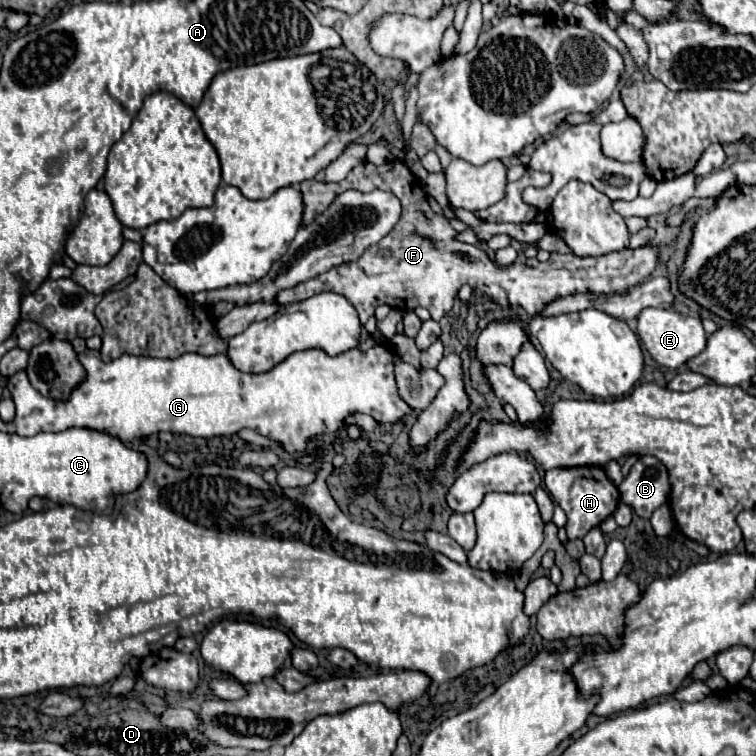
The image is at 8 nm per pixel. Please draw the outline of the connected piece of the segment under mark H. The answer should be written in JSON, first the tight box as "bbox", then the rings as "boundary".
{"bbox":[544,467,620,539],"boundary":[[[604,467],[550,469],[544,473],[544,487],[554,499],[554,503],[558,503],[568,517],[566,523],[568,539],[582,539],[592,527],[600,525],[606,517],[610,517],[620,503],[620,493],[616,485],[608,479]]]}

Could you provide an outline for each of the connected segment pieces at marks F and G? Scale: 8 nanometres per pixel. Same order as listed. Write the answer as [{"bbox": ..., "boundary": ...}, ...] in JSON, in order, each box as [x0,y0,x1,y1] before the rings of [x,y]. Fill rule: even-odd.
[{"bbox":[300,161,658,325],"boundary":[[[364,161],[338,183],[326,183],[318,179],[306,179],[300,183],[306,205],[302,217],[304,225],[314,221],[314,217],[322,213],[322,209],[326,209],[334,201],[334,197],[346,189],[358,189],[362,193],[388,189],[398,195],[402,203],[402,217],[398,227],[394,227],[378,245],[366,249],[366,253],[358,261],[334,267],[326,271],[326,277],[322,277],[322,289],[334,289],[334,293],[344,295],[356,307],[362,325],[368,321],[370,315],[374,315],[374,309],[378,305],[390,305],[392,309],[402,311],[414,310],[418,306],[426,307],[432,313],[432,319],[440,321],[452,309],[452,299],[456,297],[462,283],[468,283],[476,295],[490,297],[504,309],[508,301],[510,305],[520,305],[528,315],[540,315],[544,307],[550,305],[556,297],[578,293],[622,295],[642,283],[646,277],[650,277],[650,273],[658,265],[656,247],[638,247],[626,249],[622,253],[608,253],[606,259],[576,257],[572,253],[552,253],[552,257],[538,267],[526,267],[520,263],[496,267],[482,249],[458,243],[454,239],[456,231],[444,217],[436,215],[430,209],[426,193],[418,185],[418,179],[402,161],[390,161],[390,165],[384,167],[376,167]]]},{"bbox":[8,343,412,453],"boundary":[[[376,343],[368,351],[360,353],[360,349],[350,349],[340,355],[330,357],[322,349],[306,349],[288,355],[282,363],[272,367],[266,373],[244,373],[242,387],[242,371],[230,365],[226,355],[204,357],[198,353],[184,353],[178,359],[154,359],[154,357],[134,357],[122,355],[110,363],[100,359],[100,351],[86,349],[80,353],[80,361],[88,373],[86,381],[72,391],[68,401],[54,401],[42,397],[26,379],[24,371],[18,371],[8,379],[8,389],[12,391],[12,399],[16,403],[16,417],[12,421],[12,431],[30,437],[40,431],[64,431],[68,427],[88,427],[106,431],[122,441],[142,439],[154,435],[158,431],[184,433],[192,437],[216,437],[216,435],[234,435],[240,429],[248,427],[258,431],[264,437],[280,441],[288,453],[304,453],[306,441],[320,433],[334,433],[342,427],[342,421],[354,413],[366,413],[374,417],[378,423],[396,423],[402,417],[412,413],[412,407],[402,401],[398,395],[396,379],[394,379],[394,359],[396,353],[388,343]]]}]

